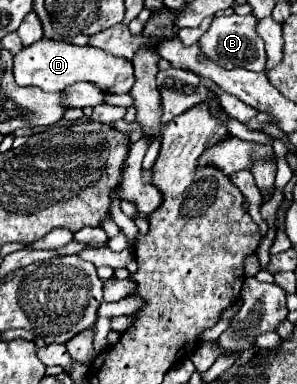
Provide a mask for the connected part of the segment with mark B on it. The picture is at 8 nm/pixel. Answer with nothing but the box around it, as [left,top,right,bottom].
[198,16,266,72]

